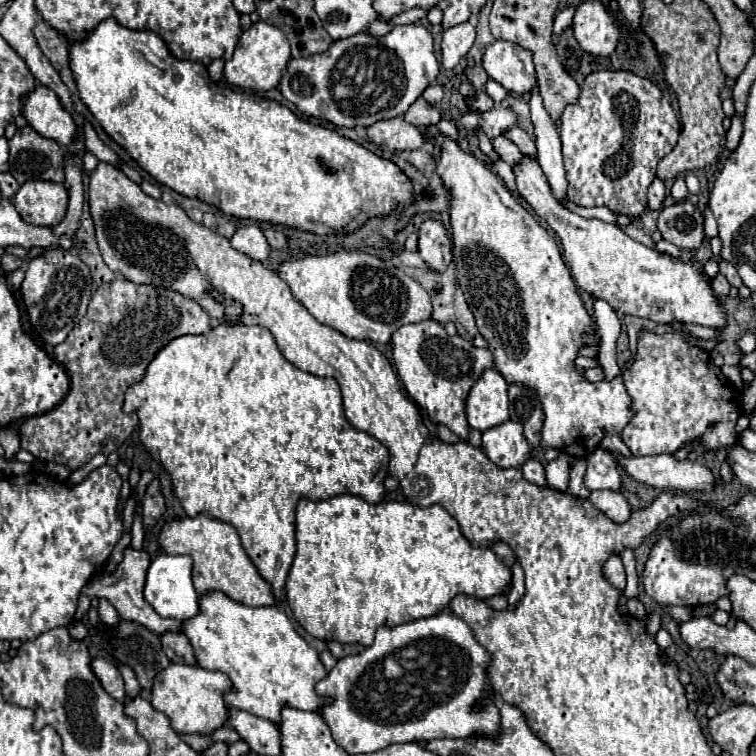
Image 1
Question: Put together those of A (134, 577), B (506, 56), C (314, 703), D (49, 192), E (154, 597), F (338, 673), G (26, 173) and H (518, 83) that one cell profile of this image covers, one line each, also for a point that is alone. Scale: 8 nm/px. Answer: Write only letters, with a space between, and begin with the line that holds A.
A
B H
C
D
E
F
G

